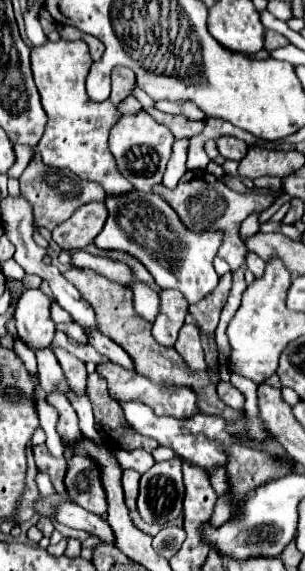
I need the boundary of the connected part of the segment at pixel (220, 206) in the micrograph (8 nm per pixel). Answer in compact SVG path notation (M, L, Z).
M189 170L183 174L183 178L179 180L179 184L173 188L173 190L167 190L165 186L157 184L157 188L153 190L155 194L159 194L165 202L169 202L169 206L177 212L179 220L183 222L183 226L187 230L219 230L223 232L223 242L219 246L219 252L217 256L223 258L231 270L235 272L241 262L245 260L247 256L247 248L245 244L239 240L239 226L241 222L253 214L253 212L263 212L267 210L273 202L275 202L275 196L273 194L237 194L233 190L229 190L219 178L215 178L213 174L209 174L207 170Z

